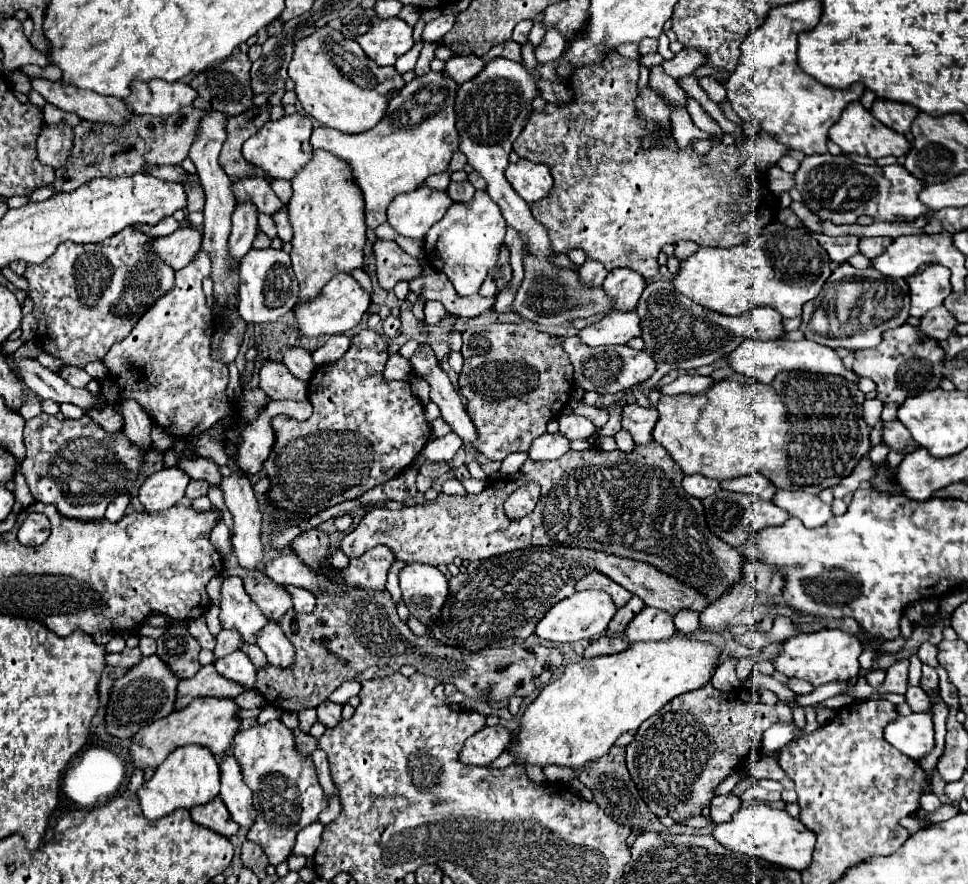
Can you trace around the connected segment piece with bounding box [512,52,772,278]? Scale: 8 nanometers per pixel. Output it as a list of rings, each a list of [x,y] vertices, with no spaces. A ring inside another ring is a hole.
[[[618,52],[606,54],[606,58],[592,66],[578,68],[566,84],[574,92],[574,100],[568,104],[546,104],[544,110],[532,110],[526,128],[514,140],[512,150],[522,158],[542,162],[550,166],[554,176],[554,190],[550,198],[532,204],[532,214],[538,218],[550,234],[556,252],[568,252],[582,248],[588,258],[600,260],[608,270],[628,266],[640,272],[644,278],[658,274],[658,254],[664,244],[676,244],[678,240],[694,240],[698,246],[734,246],[756,236],[772,218],[748,218],[750,212],[750,180],[740,176],[740,166],[748,164],[754,156],[752,144],[724,146],[722,140],[714,140],[710,152],[700,156],[694,152],[692,142],[682,150],[672,134],[660,140],[650,150],[642,148],[642,140],[654,134],[654,122],[648,122],[636,112],[634,98],[638,94],[638,60],[624,58]]]

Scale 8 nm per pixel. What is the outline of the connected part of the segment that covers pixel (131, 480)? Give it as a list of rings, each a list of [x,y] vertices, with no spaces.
[[[42,412],[26,422],[24,442],[28,444],[22,474],[34,500],[54,504],[60,514],[78,520],[102,518],[112,496],[134,490],[144,466],[142,450],[126,440],[122,432],[106,434],[90,416],[72,420],[62,412],[56,416]]]

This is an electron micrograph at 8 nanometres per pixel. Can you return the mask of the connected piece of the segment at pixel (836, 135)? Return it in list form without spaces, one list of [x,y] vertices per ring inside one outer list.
[[[852,102],[850,106],[846,106],[846,110],[840,116],[840,120],[830,128],[830,136],[828,138],[832,142],[836,142],[844,152],[856,152],[860,156],[868,156],[870,160],[876,160],[876,158],[882,158],[882,156],[900,158],[900,156],[904,156],[910,150],[910,142],[906,140],[906,136],[896,134],[888,126],[884,126],[882,122],[872,118],[872,114],[860,102]]]

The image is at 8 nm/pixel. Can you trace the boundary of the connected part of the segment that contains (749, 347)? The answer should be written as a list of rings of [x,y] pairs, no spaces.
[[[750,338],[750,340],[742,342],[742,346],[738,346],[734,352],[730,352],[726,356],[726,360],[728,360],[728,366],[734,372],[746,374],[746,376],[750,376],[752,380],[756,380],[760,384],[770,384],[774,380],[774,376],[778,372],[784,372],[784,370],[806,370],[806,372],[820,372],[820,374],[840,374],[844,378],[850,378],[852,382],[858,380],[858,376],[854,372],[850,372],[850,370],[846,370],[842,366],[840,356],[832,348],[822,346],[818,342],[812,342],[812,340],[806,340],[806,338],[800,340],[800,342]]]

